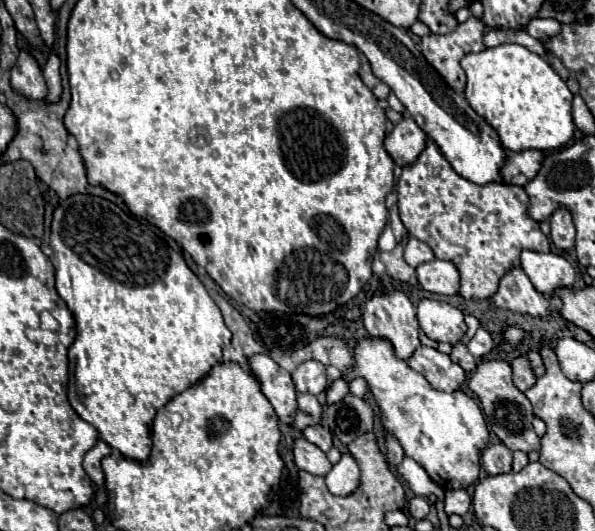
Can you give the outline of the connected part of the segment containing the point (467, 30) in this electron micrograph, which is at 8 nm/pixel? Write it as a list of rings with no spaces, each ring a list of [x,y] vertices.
[[[472,16],[450,34],[424,36],[420,46],[424,58],[428,58],[428,62],[444,76],[450,88],[462,92],[466,86],[466,74],[460,66],[460,60],[470,52],[482,52],[486,48],[482,38],[484,24]]]

